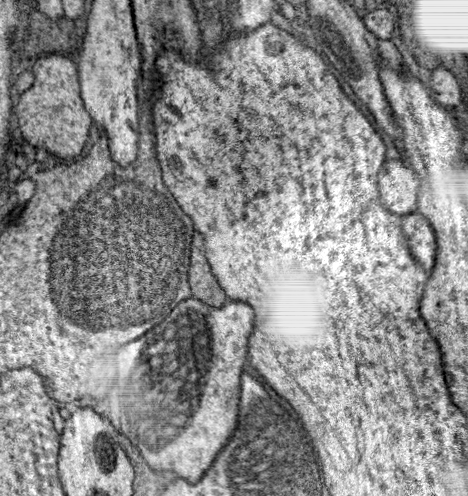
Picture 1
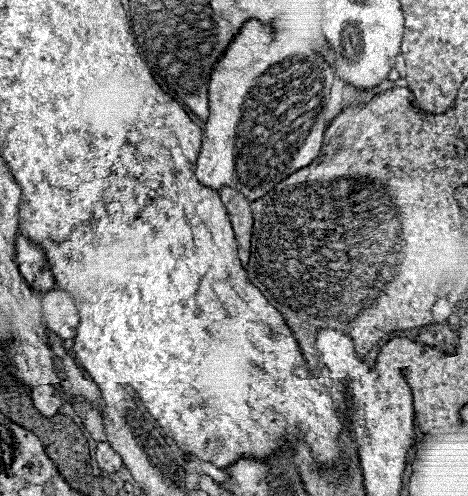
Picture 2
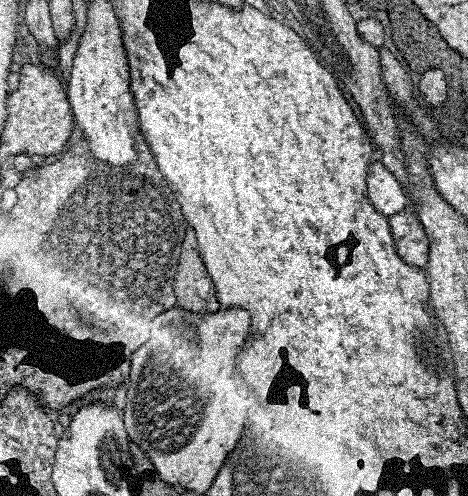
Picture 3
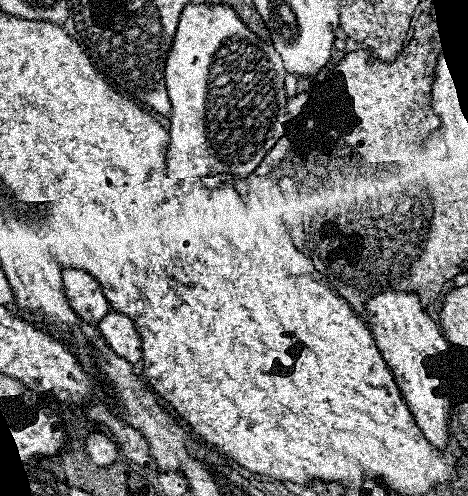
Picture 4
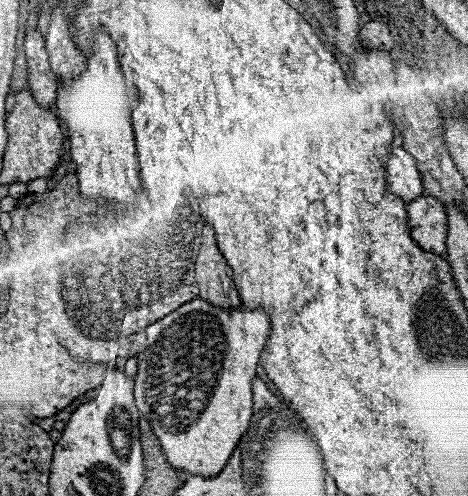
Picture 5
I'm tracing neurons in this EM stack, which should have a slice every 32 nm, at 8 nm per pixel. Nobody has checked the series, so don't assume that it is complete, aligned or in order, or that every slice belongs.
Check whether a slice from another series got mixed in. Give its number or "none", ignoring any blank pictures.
none

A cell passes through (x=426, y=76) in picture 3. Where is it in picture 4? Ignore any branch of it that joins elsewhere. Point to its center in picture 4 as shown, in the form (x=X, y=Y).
(x=101, y=450)

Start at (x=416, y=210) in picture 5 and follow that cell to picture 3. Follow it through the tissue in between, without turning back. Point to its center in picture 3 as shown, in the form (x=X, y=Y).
(x=411, y=244)

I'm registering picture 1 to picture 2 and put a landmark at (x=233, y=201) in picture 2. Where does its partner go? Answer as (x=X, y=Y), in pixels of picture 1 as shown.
(x=209, y=295)

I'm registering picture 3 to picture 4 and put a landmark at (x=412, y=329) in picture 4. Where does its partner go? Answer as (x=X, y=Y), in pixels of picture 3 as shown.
(x=100, y=125)

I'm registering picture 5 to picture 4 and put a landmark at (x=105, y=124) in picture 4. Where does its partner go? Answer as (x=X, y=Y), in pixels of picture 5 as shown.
(x=319, y=384)

